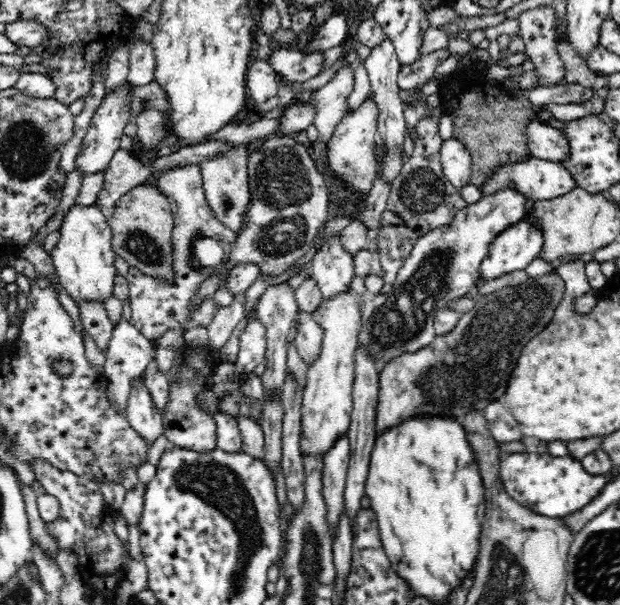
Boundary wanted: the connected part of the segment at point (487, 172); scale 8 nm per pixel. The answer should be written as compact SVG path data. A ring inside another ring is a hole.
M471 61L466 70L440 80L442 109L453 121L453 138L467 146L472 158L470 182L481 186L500 166L509 166L529 158L527 123L535 117L536 107L528 96L515 98L504 86L488 77L487 66ZM476 66L476 70L474 67ZM477 66L481 69L477 69ZM471 68L471 72L468 69Z

